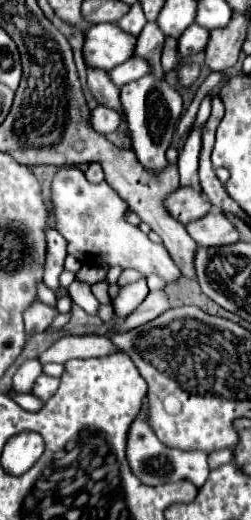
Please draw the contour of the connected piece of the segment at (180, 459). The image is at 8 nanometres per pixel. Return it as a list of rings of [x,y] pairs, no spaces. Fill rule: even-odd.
[[[147,400],[137,416],[137,420],[131,424],[129,434],[127,434],[127,462],[131,472],[147,486],[159,486],[159,484],[169,484],[169,482],[179,482],[179,480],[189,480],[197,488],[201,488],[207,480],[209,466],[207,466],[207,454],[203,452],[185,452],[185,450],[171,450],[163,446],[157,436],[151,432],[151,428],[145,422],[147,414]]]

